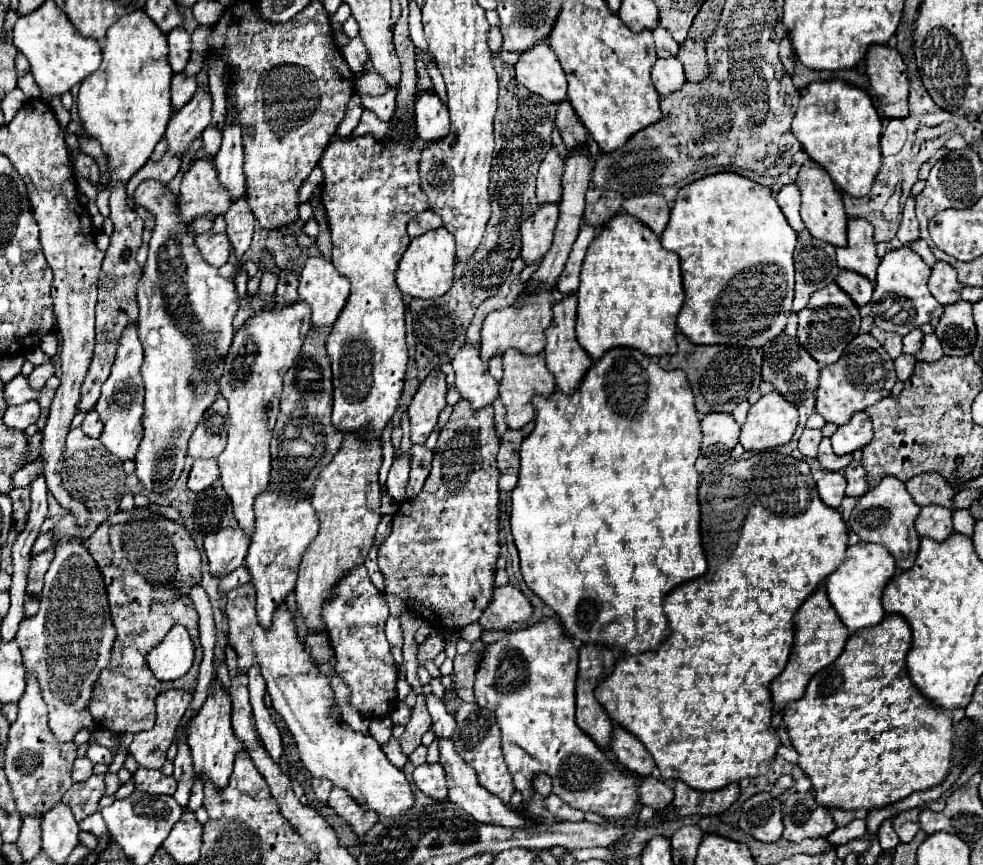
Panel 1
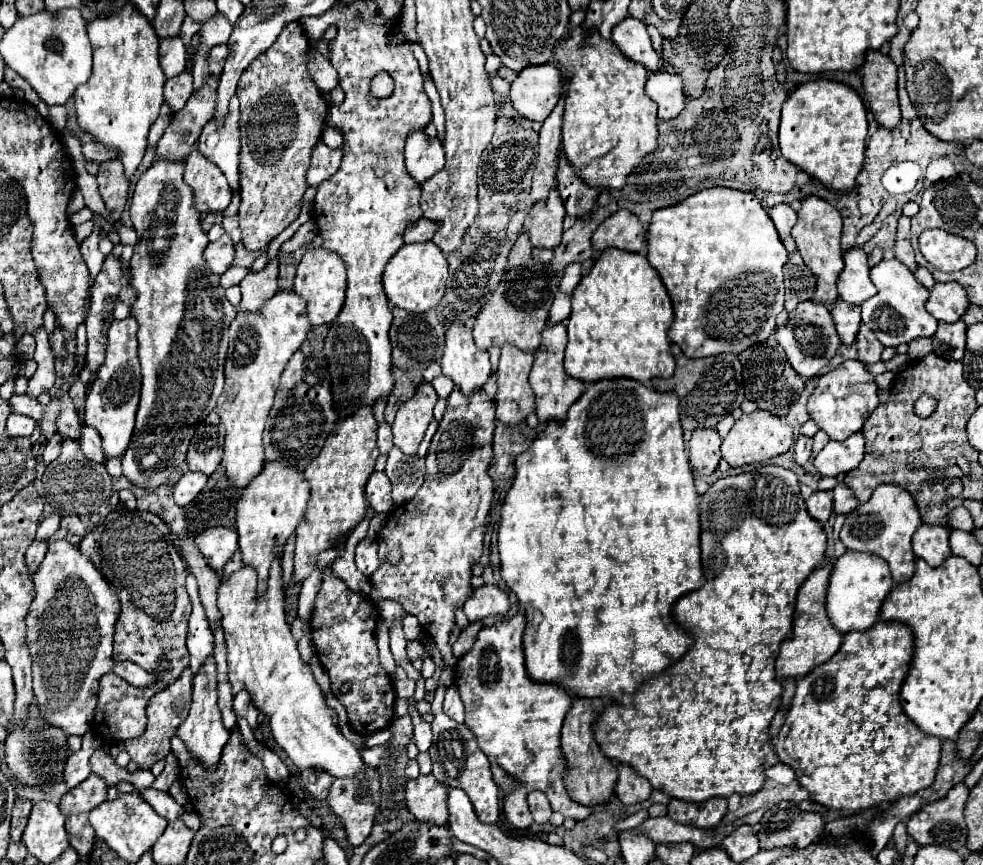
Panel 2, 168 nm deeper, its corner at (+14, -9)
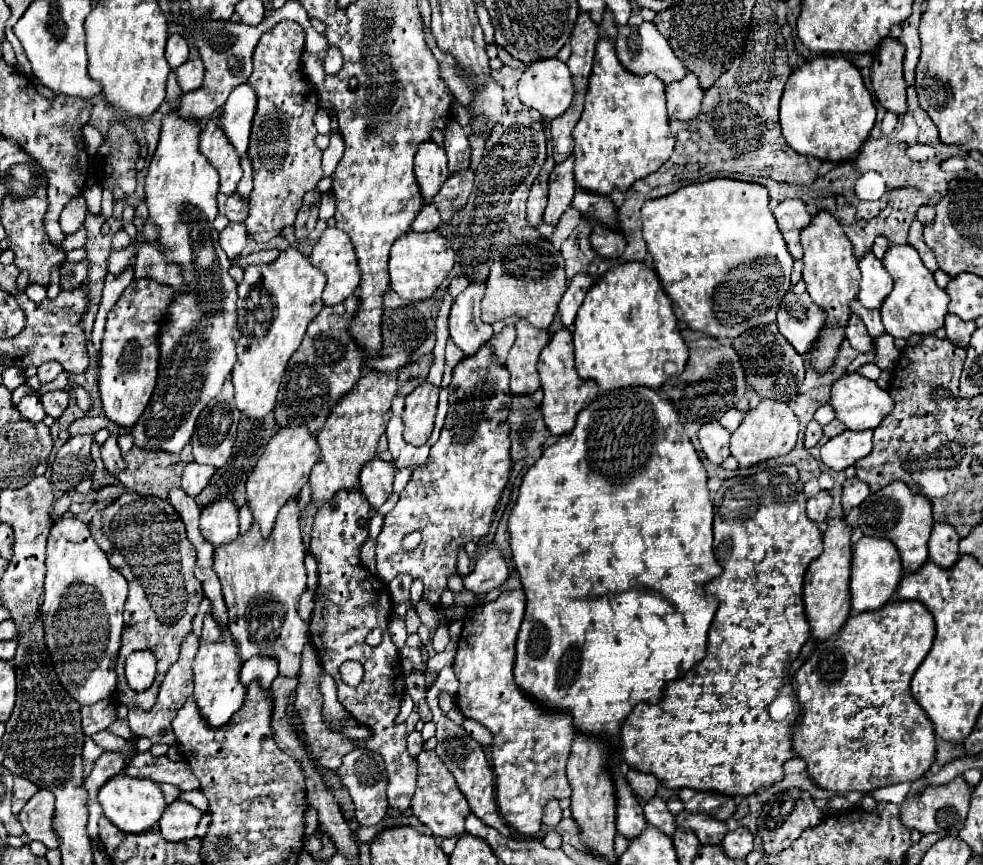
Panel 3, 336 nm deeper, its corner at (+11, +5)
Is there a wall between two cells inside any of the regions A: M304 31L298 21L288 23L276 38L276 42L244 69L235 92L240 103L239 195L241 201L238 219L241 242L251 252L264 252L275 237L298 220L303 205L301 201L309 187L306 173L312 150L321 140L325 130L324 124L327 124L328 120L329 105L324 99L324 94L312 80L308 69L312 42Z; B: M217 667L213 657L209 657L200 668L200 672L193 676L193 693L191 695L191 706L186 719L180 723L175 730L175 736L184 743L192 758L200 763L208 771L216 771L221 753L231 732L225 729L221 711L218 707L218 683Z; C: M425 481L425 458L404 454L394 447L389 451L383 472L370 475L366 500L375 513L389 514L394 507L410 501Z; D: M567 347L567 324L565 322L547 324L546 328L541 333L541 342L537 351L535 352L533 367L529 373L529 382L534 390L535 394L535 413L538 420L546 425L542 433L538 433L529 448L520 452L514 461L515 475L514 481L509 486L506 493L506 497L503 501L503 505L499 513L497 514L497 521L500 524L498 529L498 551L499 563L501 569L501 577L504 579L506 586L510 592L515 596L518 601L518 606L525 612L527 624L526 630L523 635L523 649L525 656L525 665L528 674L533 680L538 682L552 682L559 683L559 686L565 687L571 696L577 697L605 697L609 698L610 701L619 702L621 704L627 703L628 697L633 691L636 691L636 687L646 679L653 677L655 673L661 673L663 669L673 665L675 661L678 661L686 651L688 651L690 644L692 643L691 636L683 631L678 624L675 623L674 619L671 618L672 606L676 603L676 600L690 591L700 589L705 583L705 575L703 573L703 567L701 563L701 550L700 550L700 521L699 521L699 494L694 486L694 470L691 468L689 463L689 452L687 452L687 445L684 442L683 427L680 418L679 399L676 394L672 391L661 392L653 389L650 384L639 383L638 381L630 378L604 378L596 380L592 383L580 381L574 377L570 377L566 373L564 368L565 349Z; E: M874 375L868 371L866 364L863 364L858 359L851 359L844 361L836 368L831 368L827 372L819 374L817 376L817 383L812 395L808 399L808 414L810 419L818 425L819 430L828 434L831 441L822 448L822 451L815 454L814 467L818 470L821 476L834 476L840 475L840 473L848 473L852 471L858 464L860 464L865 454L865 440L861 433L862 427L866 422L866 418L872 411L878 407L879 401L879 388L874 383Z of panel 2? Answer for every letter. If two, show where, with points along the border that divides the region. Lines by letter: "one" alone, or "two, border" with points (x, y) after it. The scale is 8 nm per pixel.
A: one
B: one
C: two, border (384, 471), (390, 486), (390, 494), (394, 506)
D: two, border (587, 383), (585, 389), (568, 408), (566, 415), (562, 419), (552, 418), (545, 424)
E: two, border (860, 432), (857, 431), (849, 434), (842, 440), (831, 440)

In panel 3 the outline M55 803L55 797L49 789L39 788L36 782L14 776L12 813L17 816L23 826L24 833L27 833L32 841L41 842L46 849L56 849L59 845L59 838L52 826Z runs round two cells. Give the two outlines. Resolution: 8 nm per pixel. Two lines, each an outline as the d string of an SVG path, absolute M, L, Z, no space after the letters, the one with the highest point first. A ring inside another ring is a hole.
M14 776L14 787L12 791L12 813L15 816L25 807L27 801L35 795L39 786L36 782L29 781L23 777Z
M40 788L17 815L24 833L32 841L41 842L46 849L56 849L59 845L59 838L52 826L55 803L53 793Z

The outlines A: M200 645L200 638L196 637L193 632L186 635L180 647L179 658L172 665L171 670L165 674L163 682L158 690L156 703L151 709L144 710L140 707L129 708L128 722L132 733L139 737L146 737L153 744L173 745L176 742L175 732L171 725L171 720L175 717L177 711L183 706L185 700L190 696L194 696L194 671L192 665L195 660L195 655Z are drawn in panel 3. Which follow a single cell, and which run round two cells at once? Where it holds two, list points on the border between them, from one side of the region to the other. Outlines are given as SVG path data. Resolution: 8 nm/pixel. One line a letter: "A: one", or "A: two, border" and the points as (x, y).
A: one

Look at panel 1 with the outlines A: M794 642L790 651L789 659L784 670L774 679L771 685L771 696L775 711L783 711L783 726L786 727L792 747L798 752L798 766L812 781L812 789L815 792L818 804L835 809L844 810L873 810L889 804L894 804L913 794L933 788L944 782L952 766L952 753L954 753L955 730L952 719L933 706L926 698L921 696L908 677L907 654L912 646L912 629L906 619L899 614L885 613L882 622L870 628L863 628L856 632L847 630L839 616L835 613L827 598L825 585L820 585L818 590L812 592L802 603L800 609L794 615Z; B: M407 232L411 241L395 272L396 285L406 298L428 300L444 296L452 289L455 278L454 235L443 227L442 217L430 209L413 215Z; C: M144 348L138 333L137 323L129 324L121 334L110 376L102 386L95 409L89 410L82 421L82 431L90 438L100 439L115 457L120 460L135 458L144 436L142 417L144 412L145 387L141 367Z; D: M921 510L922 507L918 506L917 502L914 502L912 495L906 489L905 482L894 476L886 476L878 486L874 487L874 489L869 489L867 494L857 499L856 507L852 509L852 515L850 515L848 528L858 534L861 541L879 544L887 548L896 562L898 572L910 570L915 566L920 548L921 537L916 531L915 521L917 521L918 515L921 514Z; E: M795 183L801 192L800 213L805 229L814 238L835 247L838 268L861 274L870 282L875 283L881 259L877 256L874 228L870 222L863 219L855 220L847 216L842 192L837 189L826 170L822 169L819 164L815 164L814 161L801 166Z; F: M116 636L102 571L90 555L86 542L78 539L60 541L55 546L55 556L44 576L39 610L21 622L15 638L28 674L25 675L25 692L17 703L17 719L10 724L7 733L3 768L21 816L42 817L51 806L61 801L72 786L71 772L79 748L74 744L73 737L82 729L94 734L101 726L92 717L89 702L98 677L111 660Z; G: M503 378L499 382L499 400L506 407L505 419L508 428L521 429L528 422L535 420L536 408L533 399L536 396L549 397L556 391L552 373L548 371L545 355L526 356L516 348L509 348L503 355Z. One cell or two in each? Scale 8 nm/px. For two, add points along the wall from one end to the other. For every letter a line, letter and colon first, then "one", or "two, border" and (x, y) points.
A: two, border (850, 633), (838, 656), (820, 669), (807, 682), (802, 695), (790, 700), (783, 710)
B: two, border (442, 227), (428, 229), (411, 239)
C: two, border (95, 409), (102, 423), (100, 438)
D: one
E: two, border (850, 218), (846, 225), (846, 244), (839, 248), (835, 247)
F: two, border (28, 674), (32, 672), (37, 677), (48, 712), (50, 731), (60, 741), (72, 741)
G: one

